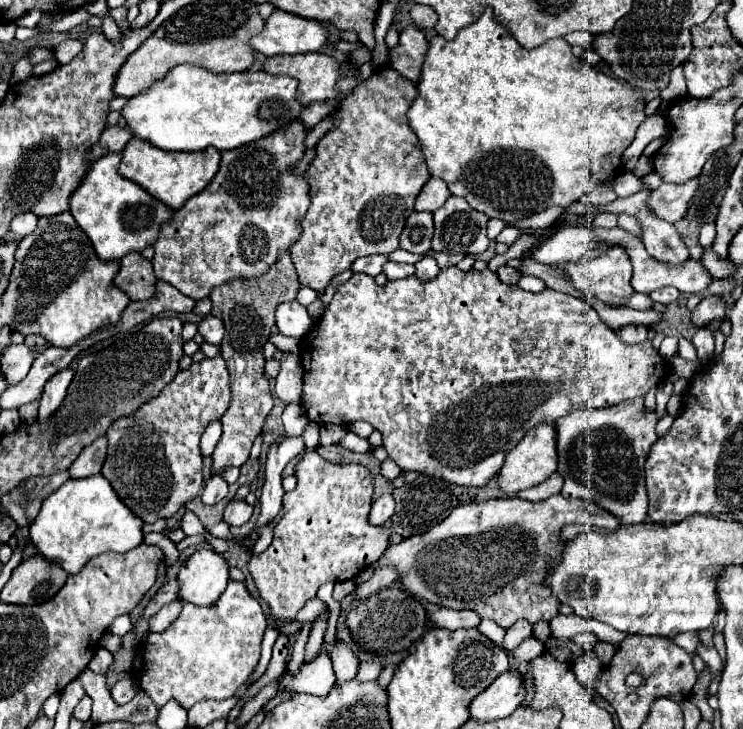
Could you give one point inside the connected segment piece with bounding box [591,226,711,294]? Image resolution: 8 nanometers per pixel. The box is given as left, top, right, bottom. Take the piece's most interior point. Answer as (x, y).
(648, 274)

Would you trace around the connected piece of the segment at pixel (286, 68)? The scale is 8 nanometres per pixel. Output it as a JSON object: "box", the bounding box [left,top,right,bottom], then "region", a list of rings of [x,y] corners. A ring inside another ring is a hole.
{"box":[263,52,339,106],"region":[[[319,52],[271,56],[263,64],[263,70],[269,74],[285,74],[299,80],[297,100],[303,106],[315,100],[331,100],[339,80],[339,60]]]}

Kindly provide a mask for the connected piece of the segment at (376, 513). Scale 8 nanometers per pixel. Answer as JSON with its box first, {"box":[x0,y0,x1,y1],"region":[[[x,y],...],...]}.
{"box":[369,494,395,526],"region":[[[391,494],[379,496],[379,498],[373,502],[373,506],[371,506],[369,522],[375,524],[375,526],[381,526],[387,518],[393,516],[393,508],[395,508],[395,502],[393,502],[393,496],[391,496]]]}

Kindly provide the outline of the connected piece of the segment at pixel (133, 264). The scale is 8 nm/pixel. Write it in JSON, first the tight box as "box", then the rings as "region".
{"box":[115,252,155,300],"region":[[[129,252],[121,258],[121,270],[115,276],[115,286],[119,286],[131,300],[149,300],[155,292],[155,274],[151,260],[143,258],[139,252]]]}

